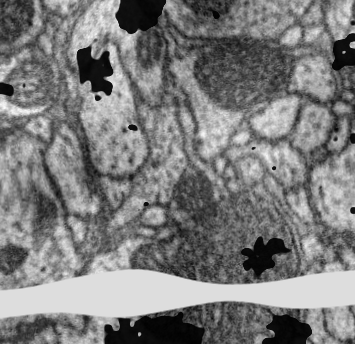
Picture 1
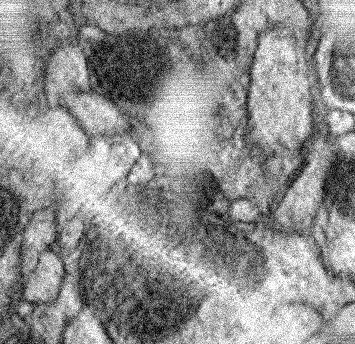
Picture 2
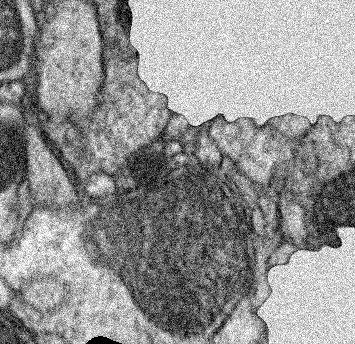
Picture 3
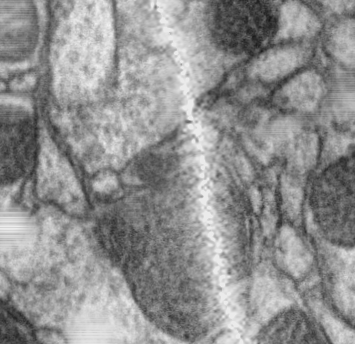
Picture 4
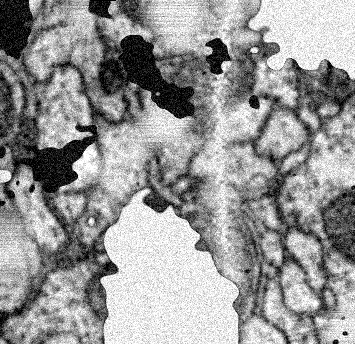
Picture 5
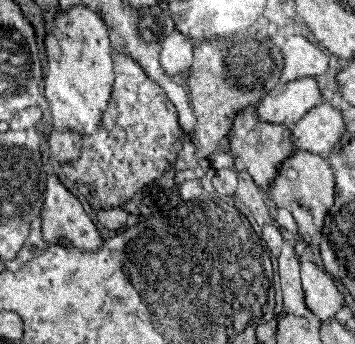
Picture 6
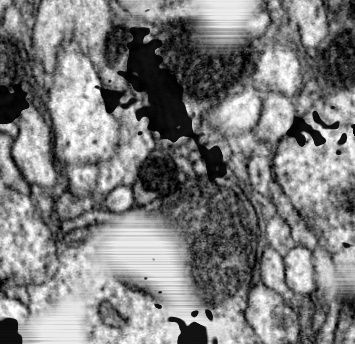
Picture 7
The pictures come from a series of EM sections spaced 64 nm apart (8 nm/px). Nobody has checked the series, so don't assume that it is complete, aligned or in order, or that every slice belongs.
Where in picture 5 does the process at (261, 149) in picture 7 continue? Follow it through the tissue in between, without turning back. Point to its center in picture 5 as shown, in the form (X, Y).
(266, 210)

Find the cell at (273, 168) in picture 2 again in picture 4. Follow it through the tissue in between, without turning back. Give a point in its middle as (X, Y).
(65, 120)

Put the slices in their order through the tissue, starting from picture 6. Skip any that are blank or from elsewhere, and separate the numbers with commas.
6, 4, 3, 2, 5, 1, 7

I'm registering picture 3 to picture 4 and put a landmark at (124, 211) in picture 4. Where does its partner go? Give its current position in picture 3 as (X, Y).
(118, 214)

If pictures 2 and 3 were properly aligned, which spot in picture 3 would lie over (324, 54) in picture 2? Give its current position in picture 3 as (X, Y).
(28, 25)

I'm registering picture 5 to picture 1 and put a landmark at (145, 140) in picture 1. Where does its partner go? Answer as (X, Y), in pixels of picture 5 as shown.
(103, 162)

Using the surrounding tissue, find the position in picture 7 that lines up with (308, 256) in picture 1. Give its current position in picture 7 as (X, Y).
(273, 239)

